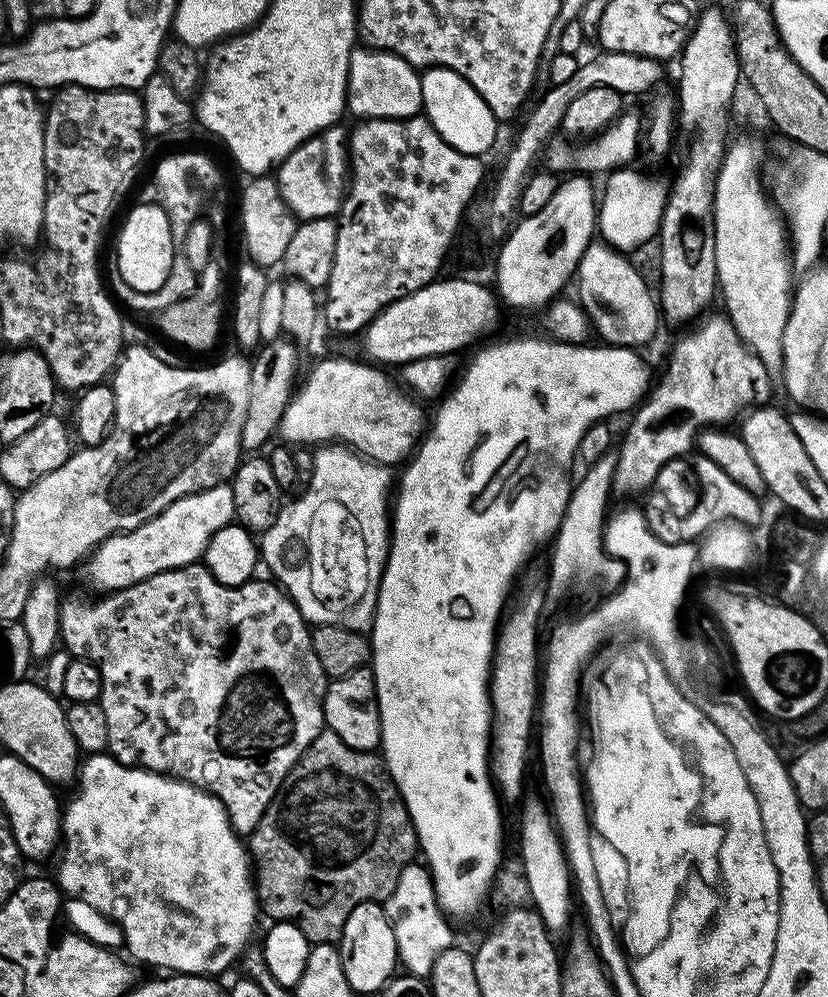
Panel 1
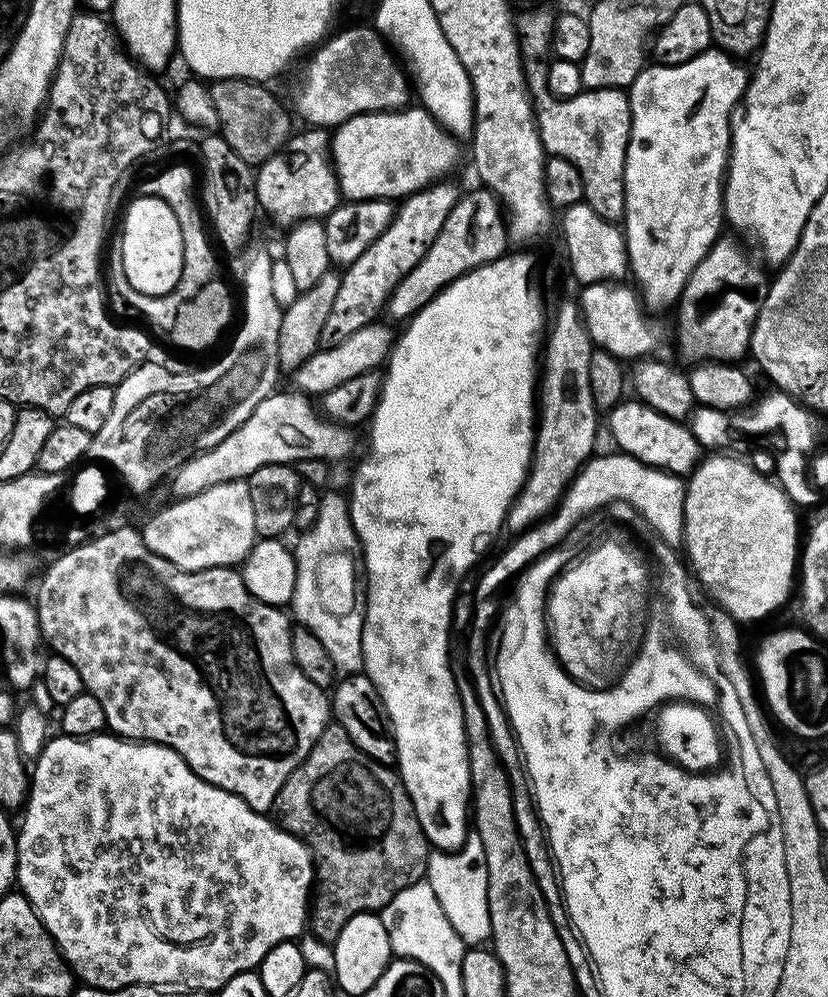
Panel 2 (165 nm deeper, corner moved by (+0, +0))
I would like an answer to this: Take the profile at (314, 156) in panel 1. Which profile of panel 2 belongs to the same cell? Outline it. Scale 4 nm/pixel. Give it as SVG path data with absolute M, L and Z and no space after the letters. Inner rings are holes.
M405 107L395 112L364 112L339 125L330 136L330 159L336 179L340 181L340 195L345 201L391 200L412 196L433 182L443 181L460 164L461 141L442 128L427 108Z

